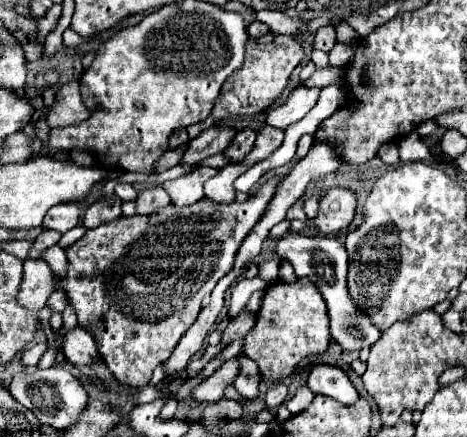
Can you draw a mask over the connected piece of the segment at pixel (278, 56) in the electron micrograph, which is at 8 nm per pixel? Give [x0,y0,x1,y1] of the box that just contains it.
[211,34,309,120]

